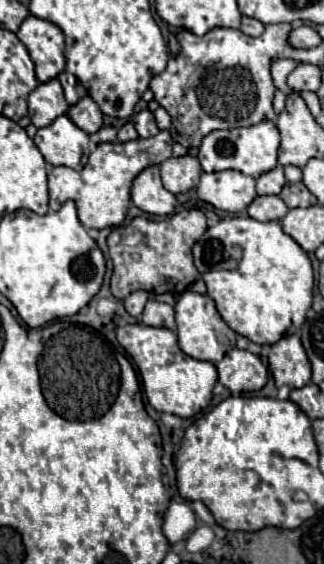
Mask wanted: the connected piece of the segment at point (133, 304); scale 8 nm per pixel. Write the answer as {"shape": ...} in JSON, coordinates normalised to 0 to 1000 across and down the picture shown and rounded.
{"shape":[[[414,516],[383,530],[383,544],[407,562],[432,562],[444,551],[444,541],[457,534],[457,520],[451,516]]]}

